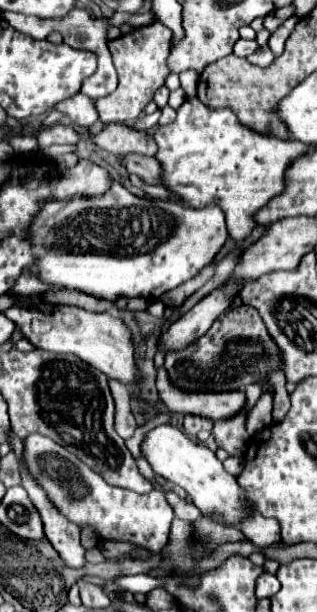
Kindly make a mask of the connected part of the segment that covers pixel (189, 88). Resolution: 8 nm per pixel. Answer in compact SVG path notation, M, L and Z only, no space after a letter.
M185 70L179 80L181 80L181 88L187 96L195 96L195 88L197 88L197 78L199 74L193 74L193 70Z

